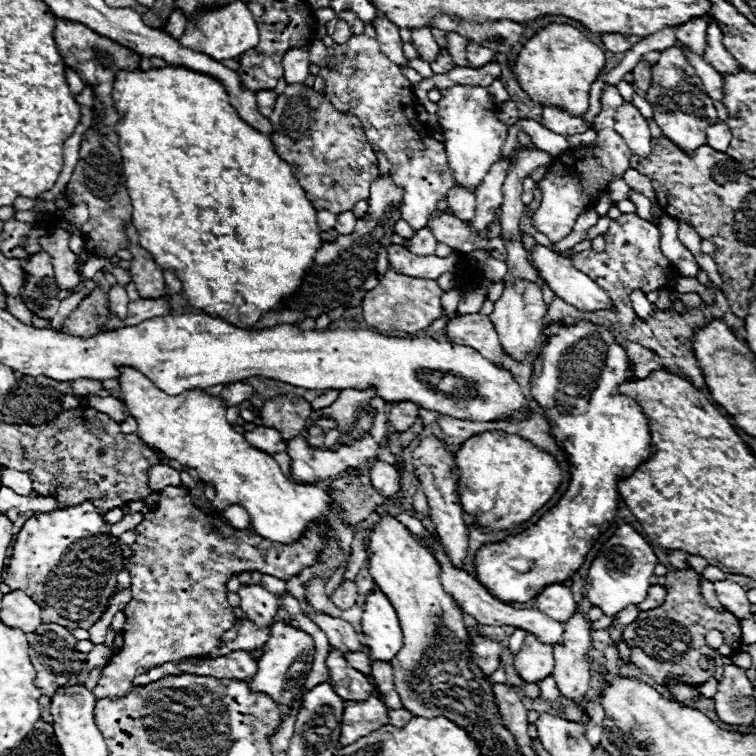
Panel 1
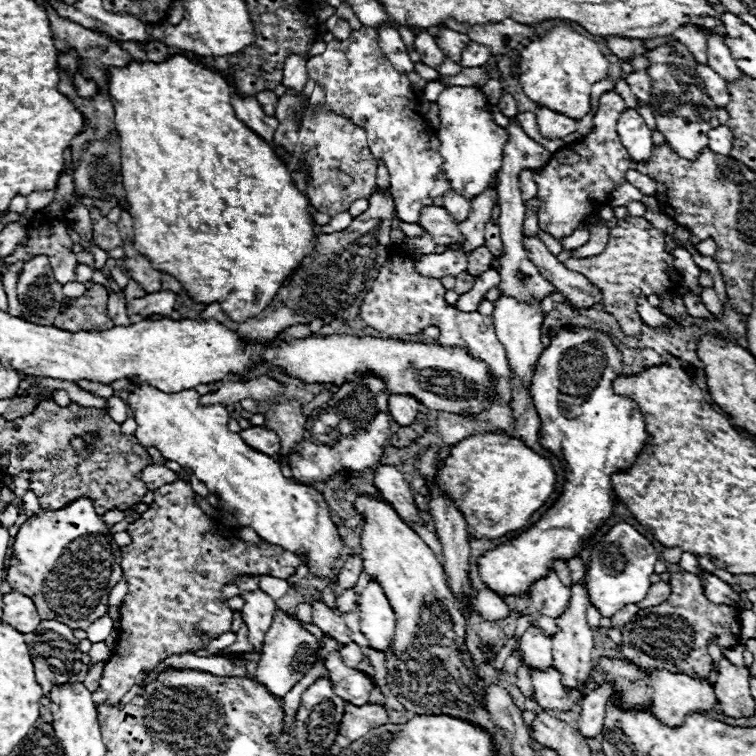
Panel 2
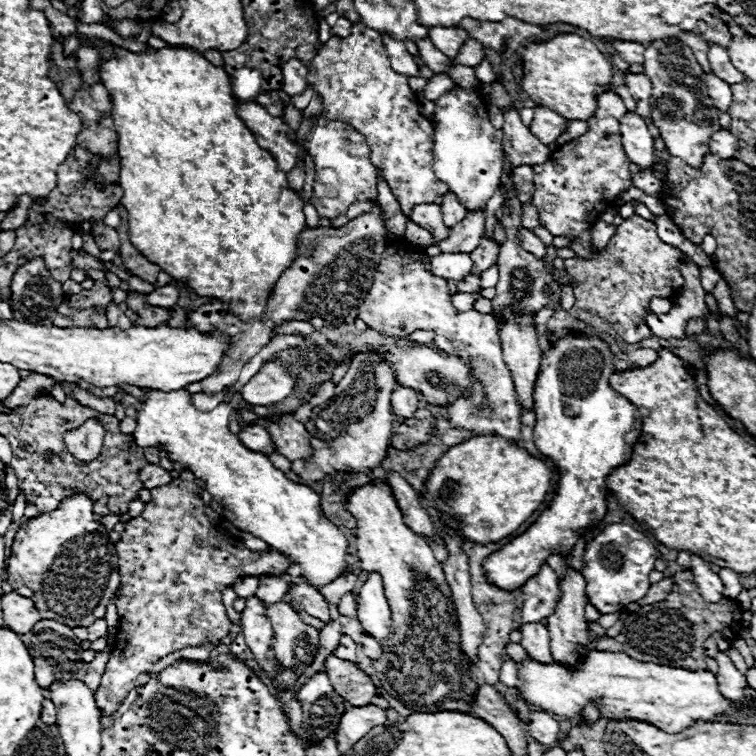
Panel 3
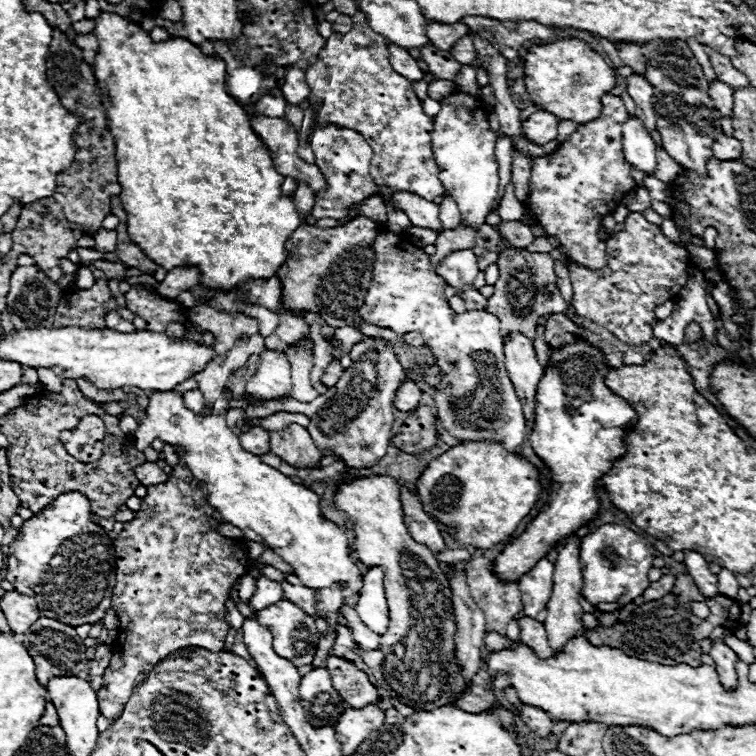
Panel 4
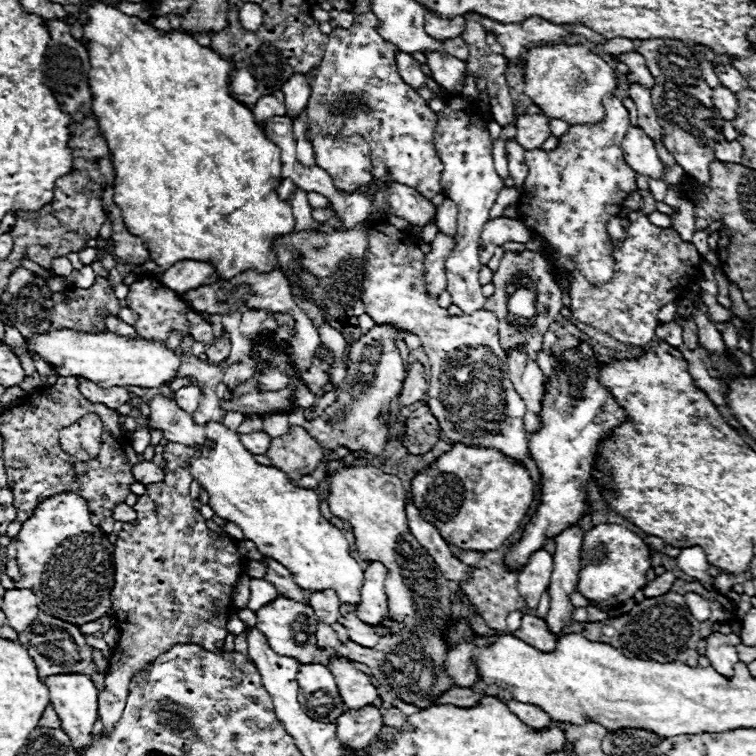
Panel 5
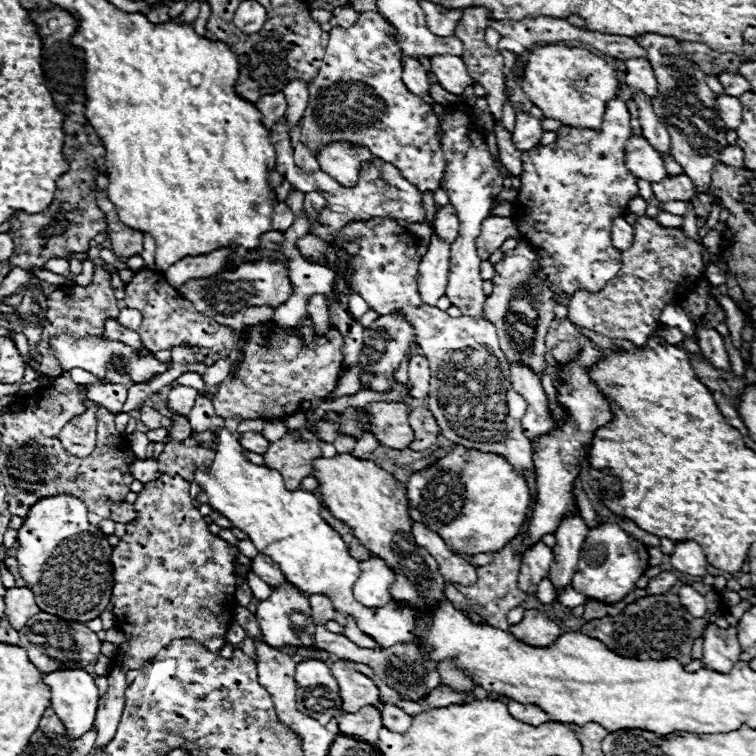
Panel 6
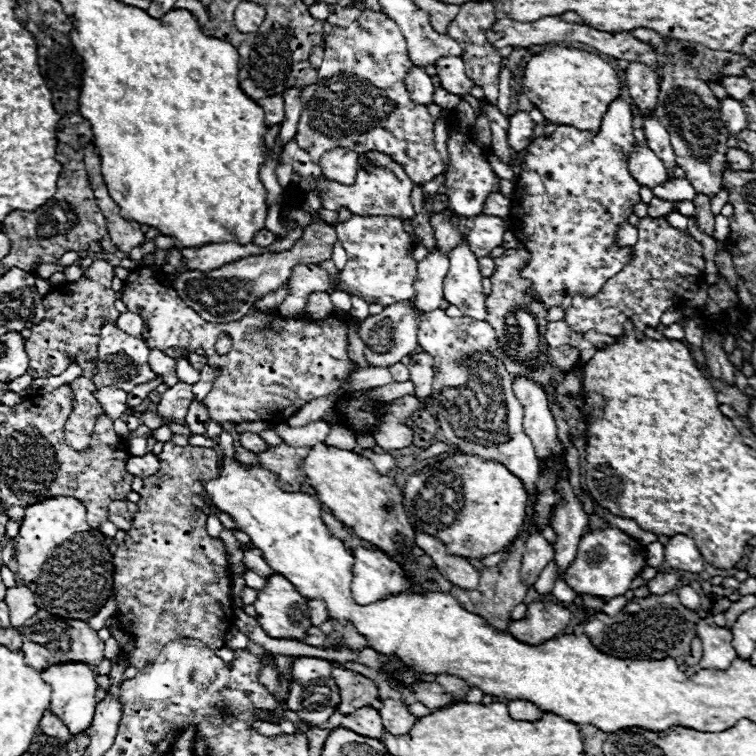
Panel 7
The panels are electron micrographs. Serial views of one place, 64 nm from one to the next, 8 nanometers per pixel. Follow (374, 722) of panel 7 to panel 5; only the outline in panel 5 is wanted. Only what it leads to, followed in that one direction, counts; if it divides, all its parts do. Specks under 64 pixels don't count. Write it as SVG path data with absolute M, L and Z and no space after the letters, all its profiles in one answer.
M364 706L360 710L348 710L336 718L336 734L340 742L350 748L364 748L382 728L382 714L374 706Z

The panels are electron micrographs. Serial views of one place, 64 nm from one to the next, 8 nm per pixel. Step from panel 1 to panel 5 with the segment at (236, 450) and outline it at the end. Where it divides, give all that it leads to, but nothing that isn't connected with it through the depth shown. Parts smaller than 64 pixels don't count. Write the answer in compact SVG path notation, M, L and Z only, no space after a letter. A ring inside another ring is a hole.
M156 396L150 402L150 408L152 418L148 426L144 430L132 432L130 436L132 448L138 454L142 454L150 444L152 428L160 428L168 442L180 442L199 450L202 456L190 459L190 473L208 492L208 506L214 510L214 514L240 526L244 538L252 540L262 554L284 564L302 590L334 590L342 606L354 606L354 610L358 608L362 568L350 556L350 546L344 534L326 518L322 518L318 508L320 498L314 490L298 488L288 482L282 470L258 464L240 444L238 434L220 422L198 425L191 414L164 396ZM207 440L212 440L214 444L208 446L205 443Z

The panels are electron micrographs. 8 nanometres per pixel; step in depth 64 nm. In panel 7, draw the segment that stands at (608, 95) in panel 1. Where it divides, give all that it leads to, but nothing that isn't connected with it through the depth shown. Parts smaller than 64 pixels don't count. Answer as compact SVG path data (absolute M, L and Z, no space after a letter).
M624 100L612 102L604 114L604 122L598 134L578 130L574 126L558 126L552 136L540 136L528 146L522 172L514 184L510 196L510 226L518 242L530 252L528 266L520 270L520 276L532 282L532 294L546 310L558 306L568 308L574 296L594 296L602 284L618 274L632 256L632 248L616 244L616 232L622 222L628 220L632 208L640 202L640 186L628 172L628 154L632 152L632 108Z

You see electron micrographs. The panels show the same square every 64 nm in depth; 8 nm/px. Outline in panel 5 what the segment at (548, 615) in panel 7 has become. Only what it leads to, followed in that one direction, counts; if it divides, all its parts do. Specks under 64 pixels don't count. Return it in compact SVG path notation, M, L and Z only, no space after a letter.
M524 614L522 624L514 632L514 636L524 640L526 644L534 646L536 650L542 650L542 652L552 652L556 646L556 634L550 632L548 624L534 614Z

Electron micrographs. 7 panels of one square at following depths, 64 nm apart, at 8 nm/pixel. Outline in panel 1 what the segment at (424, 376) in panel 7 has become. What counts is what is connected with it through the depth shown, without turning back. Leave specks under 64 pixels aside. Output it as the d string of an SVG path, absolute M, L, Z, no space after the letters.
M392 402L388 422L396 428L396 432L408 430L416 418L418 418L418 406L414 406L414 402Z

